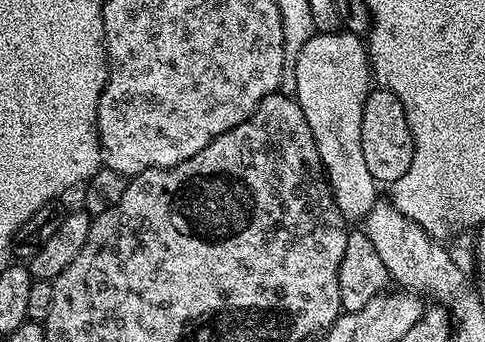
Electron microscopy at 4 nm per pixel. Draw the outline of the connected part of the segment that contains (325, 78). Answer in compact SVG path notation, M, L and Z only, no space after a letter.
M343 29L333 34L313 33L310 40L294 56L296 62L296 91L294 97L302 108L306 120L312 129L314 144L320 153L328 185L332 187L332 195L338 204L345 220L362 220L370 212L370 208L378 200L378 184L374 176L370 176L370 168L366 168L366 156L362 156L362 108L370 93L370 59L361 35L349 34Z

